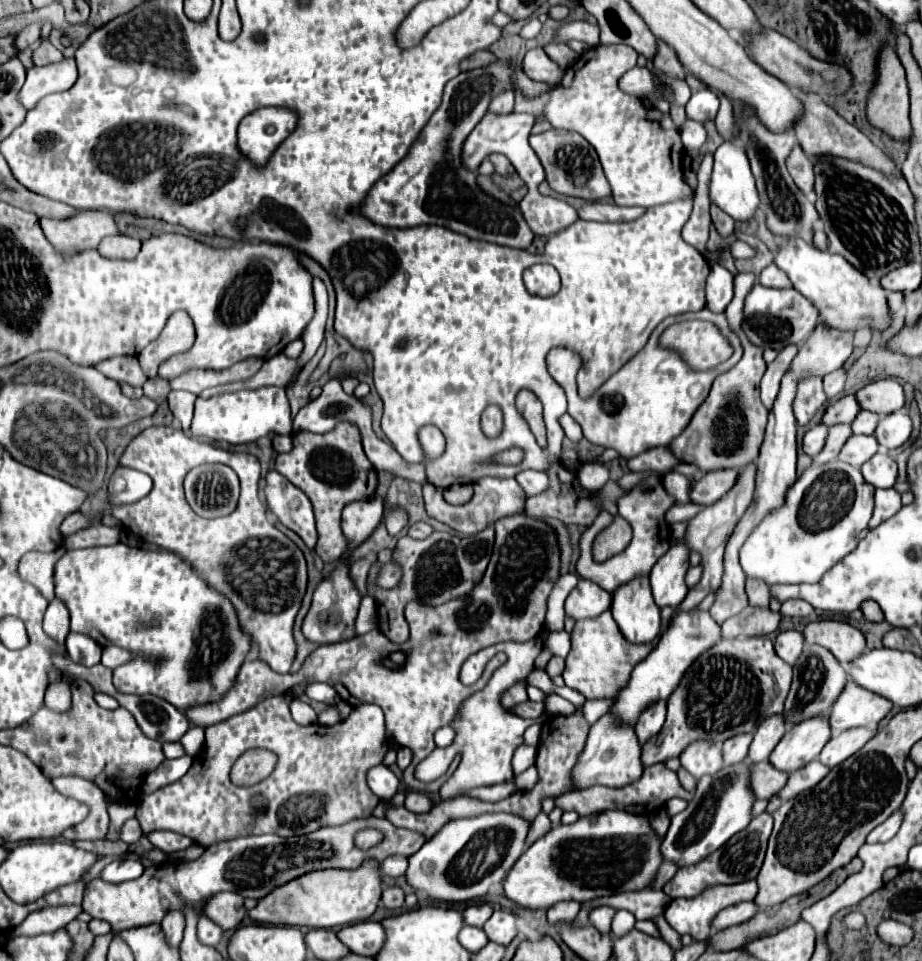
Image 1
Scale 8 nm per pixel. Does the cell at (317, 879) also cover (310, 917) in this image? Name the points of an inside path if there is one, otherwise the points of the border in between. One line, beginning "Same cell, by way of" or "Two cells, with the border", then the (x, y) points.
Same cell, by way of (311, 898)

